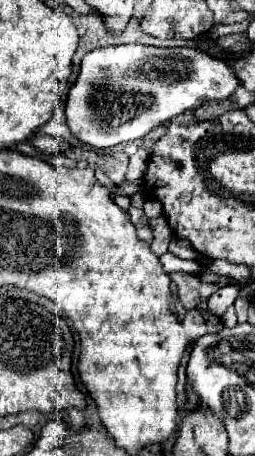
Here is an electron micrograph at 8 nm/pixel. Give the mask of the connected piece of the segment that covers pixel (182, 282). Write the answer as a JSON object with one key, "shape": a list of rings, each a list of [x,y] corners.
{"shape":[[[172,272],[170,278],[176,284],[176,294],[178,294],[178,298],[180,298],[182,306],[186,310],[198,308],[198,306],[206,306],[208,296],[218,290],[218,286],[214,286],[214,284],[202,284],[198,280],[198,276],[192,276],[192,274]]]}

